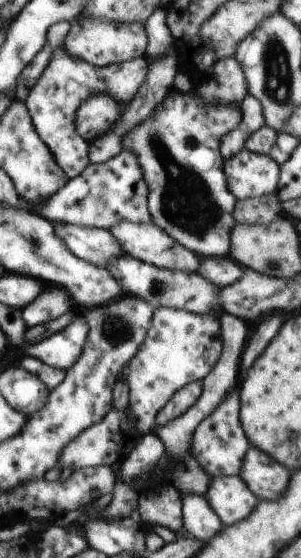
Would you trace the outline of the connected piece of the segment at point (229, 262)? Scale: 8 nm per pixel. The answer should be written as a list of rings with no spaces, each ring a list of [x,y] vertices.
[[[230,256],[228,257],[203,257],[197,274],[208,278],[216,286],[228,286],[242,278],[245,268]]]

